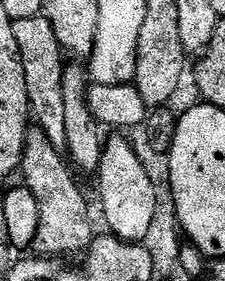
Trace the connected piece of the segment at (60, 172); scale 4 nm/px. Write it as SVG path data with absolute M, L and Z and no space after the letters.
M38 128L29 129L19 173L24 174L23 185L27 186L30 192L34 192L34 200L38 200L35 253L58 259L63 259L64 254L83 255L91 247L94 237L92 214L88 211L88 202L84 199L79 184L76 183L77 175L69 159L58 153L54 144L50 144L50 136L46 136L46 132Z

